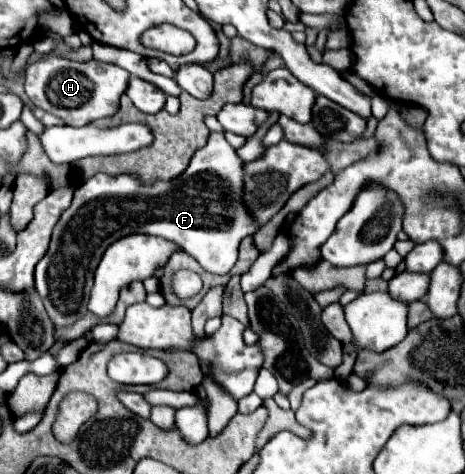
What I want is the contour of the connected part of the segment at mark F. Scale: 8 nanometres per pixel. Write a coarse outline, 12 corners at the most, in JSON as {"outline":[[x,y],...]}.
{"outline":[[212,132],[182,176],[74,190],[36,288],[56,328],[86,314],[104,250],[134,232],[228,274],[260,230],[242,158]]}

